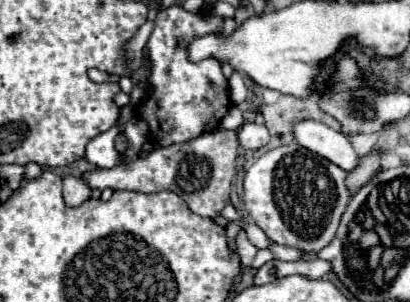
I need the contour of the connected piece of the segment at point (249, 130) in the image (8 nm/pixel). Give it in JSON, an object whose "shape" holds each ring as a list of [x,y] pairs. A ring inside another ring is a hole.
{"shape":[[[245,123],[239,131],[237,131],[237,139],[239,145],[243,149],[259,149],[265,147],[269,143],[269,131],[265,125],[257,125],[257,123]]]}

